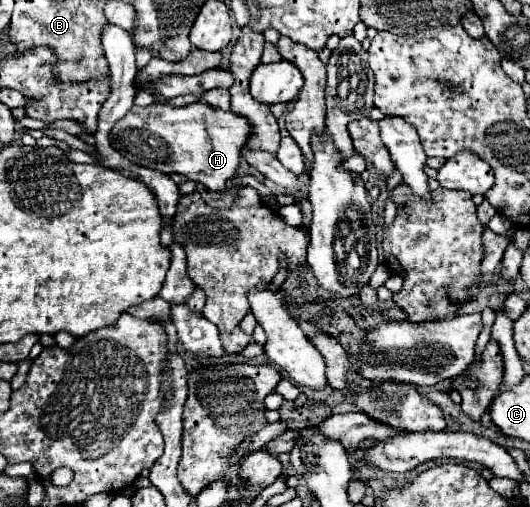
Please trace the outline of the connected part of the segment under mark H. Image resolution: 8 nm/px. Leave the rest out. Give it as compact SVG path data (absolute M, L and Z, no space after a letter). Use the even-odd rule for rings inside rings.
M202 100L196 104L184 106L184 108L172 108L172 106L156 102L156 104L146 106L146 108L132 106L132 110L120 122L116 122L116 126L110 130L110 142L132 164L160 170L164 174L178 172L178 174L186 176L188 180L194 180L194 182L208 186L214 192L224 192L226 182L238 172L242 148L248 144L248 138L252 132L250 122L246 122L246 120L248 118L234 114L232 110L224 112L224 110L212 108L210 104L206 104Z

